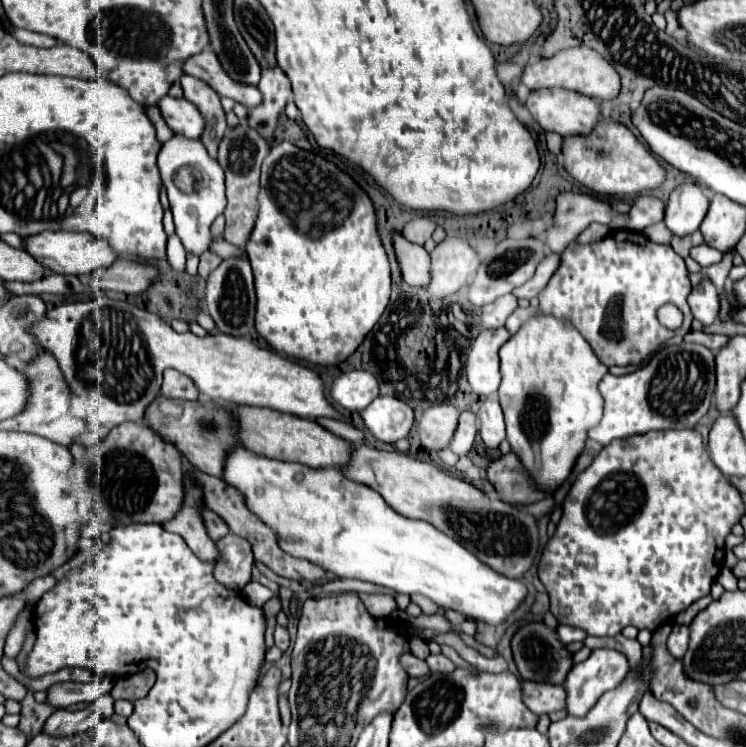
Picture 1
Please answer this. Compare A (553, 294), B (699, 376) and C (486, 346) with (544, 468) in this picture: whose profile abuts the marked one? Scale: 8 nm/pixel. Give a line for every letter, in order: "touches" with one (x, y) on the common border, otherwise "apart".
A: touches (579, 332)
B: touches (603, 404)
C: touches (499, 360)

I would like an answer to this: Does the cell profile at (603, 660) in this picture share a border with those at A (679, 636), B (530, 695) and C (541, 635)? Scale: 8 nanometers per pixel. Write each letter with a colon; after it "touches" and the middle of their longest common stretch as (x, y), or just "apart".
A: apart
B: touches (565, 696)
C: touches (566, 674)

